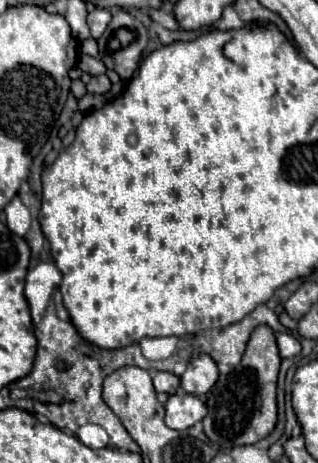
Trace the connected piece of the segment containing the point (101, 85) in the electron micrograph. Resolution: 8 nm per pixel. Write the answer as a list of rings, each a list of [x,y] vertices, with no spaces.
[[[105,74],[93,76],[91,82],[87,84],[89,94],[105,94],[105,92],[109,92],[109,88],[111,88],[111,82],[109,82],[109,78]]]

